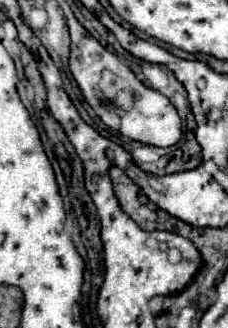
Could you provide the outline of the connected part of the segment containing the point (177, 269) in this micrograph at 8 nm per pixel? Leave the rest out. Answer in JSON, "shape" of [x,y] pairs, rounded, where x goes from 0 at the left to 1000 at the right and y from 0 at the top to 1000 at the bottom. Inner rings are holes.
{"shape":[[[509,604],[509,631],[500,631],[500,686],[482,686],[482,692],[447,692],[447,668],[439,668],[443,677],[443,707],[439,723],[443,735],[452,741],[452,774],[447,774],[447,793],[456,808],[456,845],[465,845],[465,832],[482,832],[482,820],[500,826],[509,820],[509,845],[526,851],[526,863],[588,863],[588,869],[570,869],[588,887],[605,887],[605,905],[623,905],[623,887],[675,887],[684,899],[737,899],[737,893],[781,893],[781,887],[798,887],[807,881],[807,869],[825,869],[833,857],[842,857],[842,845],[868,832],[868,820],[886,814],[886,790],[868,784],[868,765],[851,759],[851,747],[833,741],[833,735],[816,735],[807,723],[781,723],[772,710],[719,710],[719,704],[658,704],[658,710],[640,710],[640,704],[623,704],[623,698],[605,698],[605,686],[588,686],[588,674],[570,674],[570,662],[553,662],[544,649],[535,649],[535,637],[526,637],[522,616]],[[754,753],[772,753],[789,771],[798,771],[798,790],[789,790],[789,802],[746,802],[737,796],[737,759],[754,759]]]}

